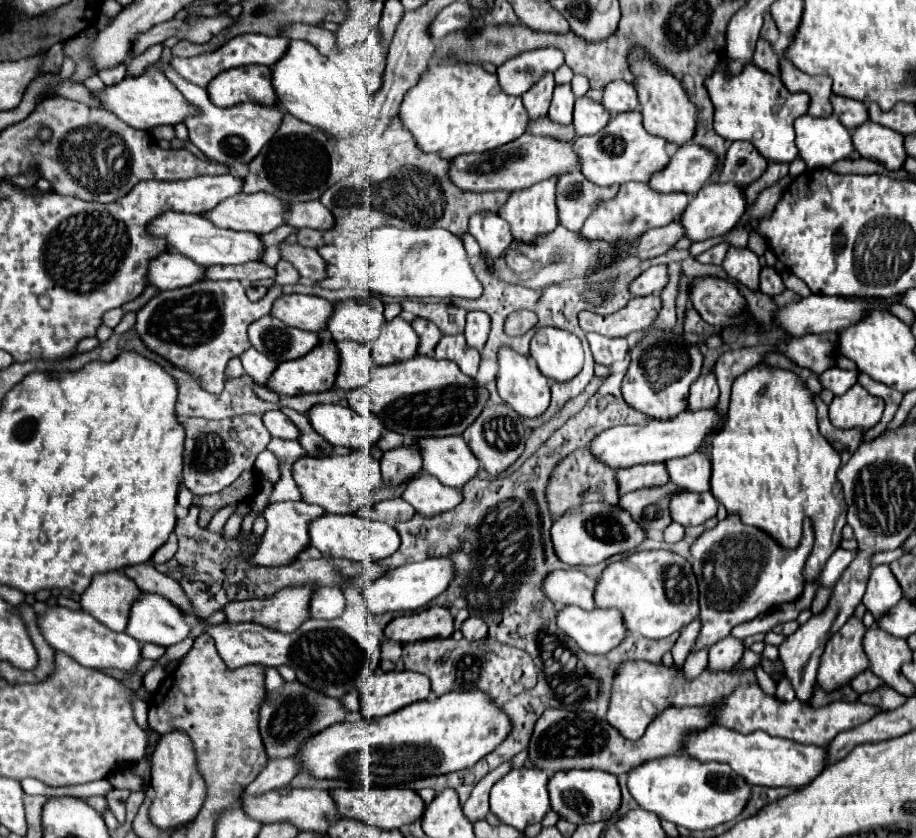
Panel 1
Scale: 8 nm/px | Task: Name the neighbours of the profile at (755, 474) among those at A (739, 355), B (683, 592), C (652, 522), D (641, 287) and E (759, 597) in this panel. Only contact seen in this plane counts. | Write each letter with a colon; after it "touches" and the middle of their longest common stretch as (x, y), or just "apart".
A: touches (733, 384)
B: apart
C: apart
D: apart
E: touches (778, 542)

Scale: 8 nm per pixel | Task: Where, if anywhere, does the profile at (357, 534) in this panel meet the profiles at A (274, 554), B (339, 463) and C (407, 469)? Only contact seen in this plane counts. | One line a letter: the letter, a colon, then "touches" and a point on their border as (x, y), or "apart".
A: touches (309, 526)
B: touches (342, 514)
C: apart

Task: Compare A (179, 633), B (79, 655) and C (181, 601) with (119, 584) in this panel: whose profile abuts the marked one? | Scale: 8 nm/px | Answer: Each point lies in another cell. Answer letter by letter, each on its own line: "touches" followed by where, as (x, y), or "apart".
A: touches (130, 609)
B: touches (101, 622)
C: touches (133, 580)

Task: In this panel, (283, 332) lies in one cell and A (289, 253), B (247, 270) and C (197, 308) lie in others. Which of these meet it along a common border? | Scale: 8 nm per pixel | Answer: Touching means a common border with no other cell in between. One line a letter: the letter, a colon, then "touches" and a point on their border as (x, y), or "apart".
A: apart
B: apart
C: touches (250, 325)

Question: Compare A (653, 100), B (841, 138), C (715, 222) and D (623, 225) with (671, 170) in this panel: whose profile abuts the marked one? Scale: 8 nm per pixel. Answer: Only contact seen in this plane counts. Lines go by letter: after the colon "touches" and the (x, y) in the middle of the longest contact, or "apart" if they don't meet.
A: touches (683, 145)
B: apart
C: touches (700, 189)
D: touches (669, 192)

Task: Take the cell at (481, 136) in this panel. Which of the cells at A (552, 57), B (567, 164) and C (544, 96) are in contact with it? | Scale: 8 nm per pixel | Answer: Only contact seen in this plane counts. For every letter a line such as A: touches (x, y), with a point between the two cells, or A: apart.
A: touches (503, 89)
B: touches (490, 149)
C: touches (525, 109)

